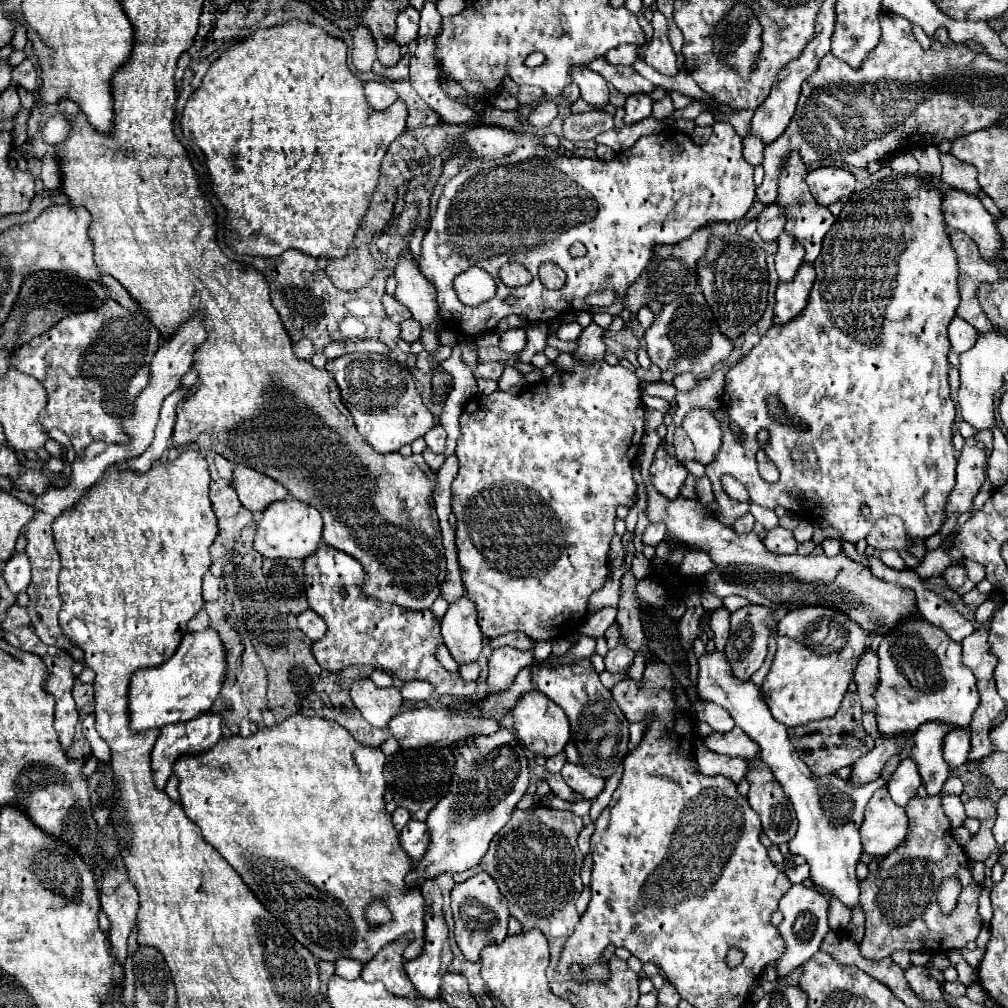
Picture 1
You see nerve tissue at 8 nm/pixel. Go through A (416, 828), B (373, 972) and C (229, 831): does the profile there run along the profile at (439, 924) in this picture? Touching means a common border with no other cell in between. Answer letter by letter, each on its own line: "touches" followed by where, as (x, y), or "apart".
A: apart
B: touches (409, 979)
C: touches (424, 937)

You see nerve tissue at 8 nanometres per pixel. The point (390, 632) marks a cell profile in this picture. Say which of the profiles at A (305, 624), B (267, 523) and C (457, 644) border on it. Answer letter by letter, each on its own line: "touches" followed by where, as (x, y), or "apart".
A: touches (324, 623)
B: touches (314, 552)
C: touches (440, 633)

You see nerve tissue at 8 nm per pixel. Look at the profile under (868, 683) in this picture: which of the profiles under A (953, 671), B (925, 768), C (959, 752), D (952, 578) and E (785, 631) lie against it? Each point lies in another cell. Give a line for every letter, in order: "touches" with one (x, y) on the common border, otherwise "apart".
A: touches (877, 682)
B: apart
C: apart
D: apart
E: touches (857, 663)

